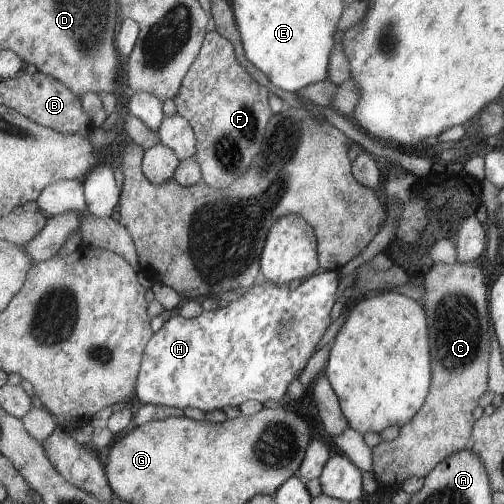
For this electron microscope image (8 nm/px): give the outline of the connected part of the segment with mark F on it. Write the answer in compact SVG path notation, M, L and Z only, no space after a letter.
M216 30L206 33L202 48L196 60L190 65L189 72L185 74L180 92L173 98L173 101L176 103L177 113L187 118L193 128L196 143L193 157L200 165L202 182L209 187L228 188L248 170L253 158L260 152L266 133L268 133L270 117L273 116L268 103L268 92L269 88L254 80L236 59L234 45L230 39Z

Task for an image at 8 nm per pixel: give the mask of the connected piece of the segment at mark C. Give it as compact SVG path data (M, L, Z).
M436 263L431 268L431 270L424 275L424 282L422 282L423 286L426 289L426 294L422 299L423 306L426 306L426 314L429 319L429 326L431 328L431 341L432 341L432 367L433 367L433 380L432 386L429 390L429 396L426 397L425 404L422 405L422 408L416 416L412 417L410 422L407 422L405 425L401 426L399 435L391 441L380 441L377 445L372 446L372 454L373 454L373 472L375 474L376 480L380 482L380 484L386 484L386 486L390 486L394 488L396 485L400 486L406 479L417 476L420 478L425 478L428 476L430 472L440 462L444 461L446 457L449 457L451 454L457 453L459 450L469 448L469 445L472 441L473 436L473 426L476 424L474 422L474 416L472 416L472 410L478 406L478 400L480 400L480 396L488 390L488 358L490 358L490 315L488 314L488 286L486 286L486 282L484 282L484 276L482 276L482 272L476 268L476 266L472 266L472 263Z

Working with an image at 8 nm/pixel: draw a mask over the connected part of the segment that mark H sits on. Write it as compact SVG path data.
M320 272L314 273L312 277L305 279L296 290L290 290L288 286L277 286L272 282L269 282L266 277L261 276L259 280L252 286L252 288L246 290L247 293L241 291L241 298L238 298L237 302L232 302L228 306L220 307L218 310L204 311L202 314L196 316L193 319L185 319L182 315L176 315L170 318L163 326L154 332L154 336L150 337L148 344L146 345L144 352L144 360L141 362L141 376L138 377L137 384L137 404L153 404L162 405L167 407L176 407L177 409L184 409L191 406L192 408L198 408L202 412L212 412L212 410L218 410L218 408L226 408L226 406L240 406L242 402L246 400L256 400L260 404L268 402L268 400L286 400L286 388L288 384L300 376L302 368L306 366L309 361L312 352L316 350L316 344L318 340L324 336L328 324L330 324L330 310L334 306L334 300L336 300L336 294L338 294L338 276L340 272Z

